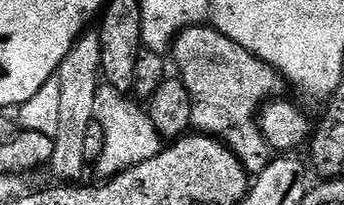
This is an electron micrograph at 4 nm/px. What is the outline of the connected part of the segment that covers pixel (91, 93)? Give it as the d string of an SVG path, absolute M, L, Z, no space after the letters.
M86 31L73 44L67 59L61 64L59 76L63 83L63 111L60 112L59 131L55 134L55 155L51 169L58 173L61 179L77 179L85 169L87 155L88 128L94 121L95 101L103 84L101 64L103 63L103 47L101 35L97 31Z

